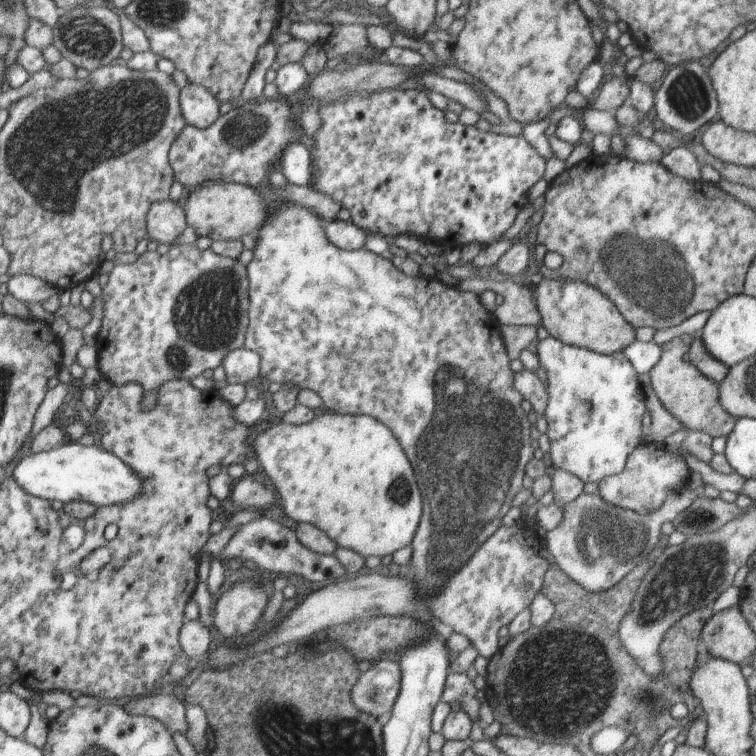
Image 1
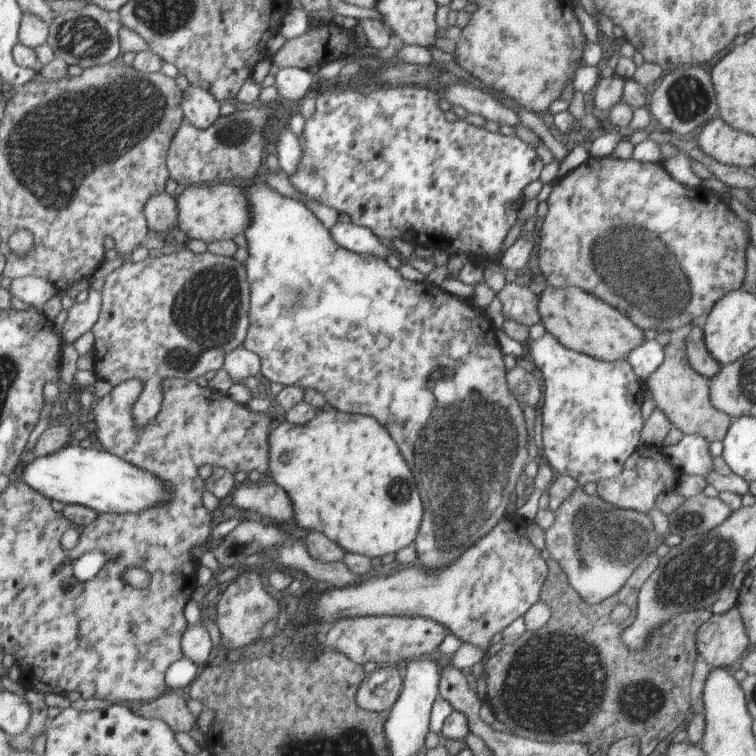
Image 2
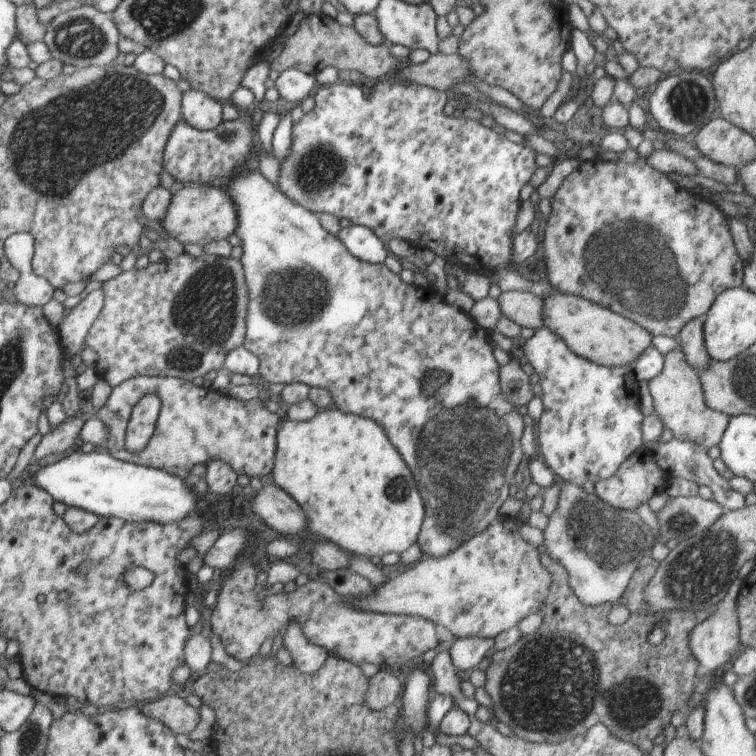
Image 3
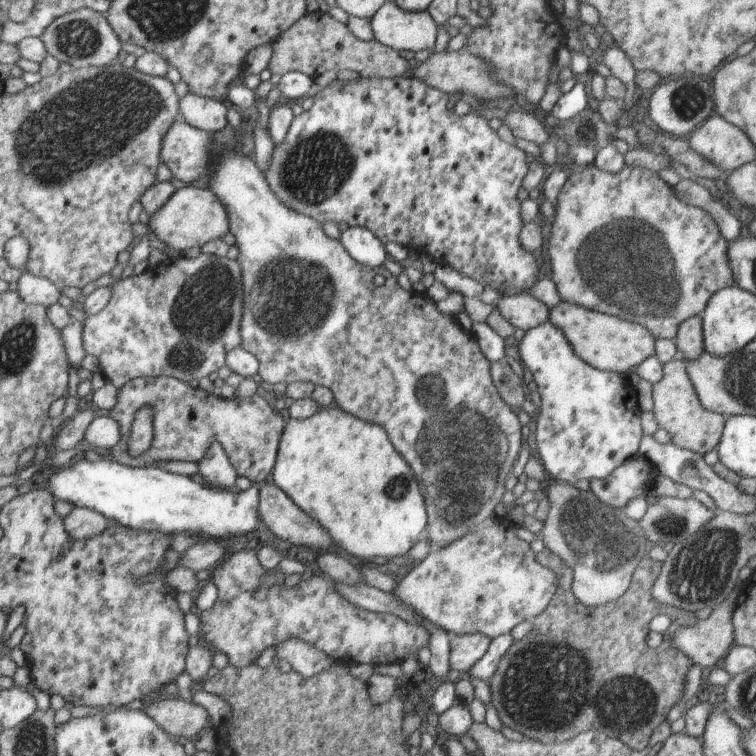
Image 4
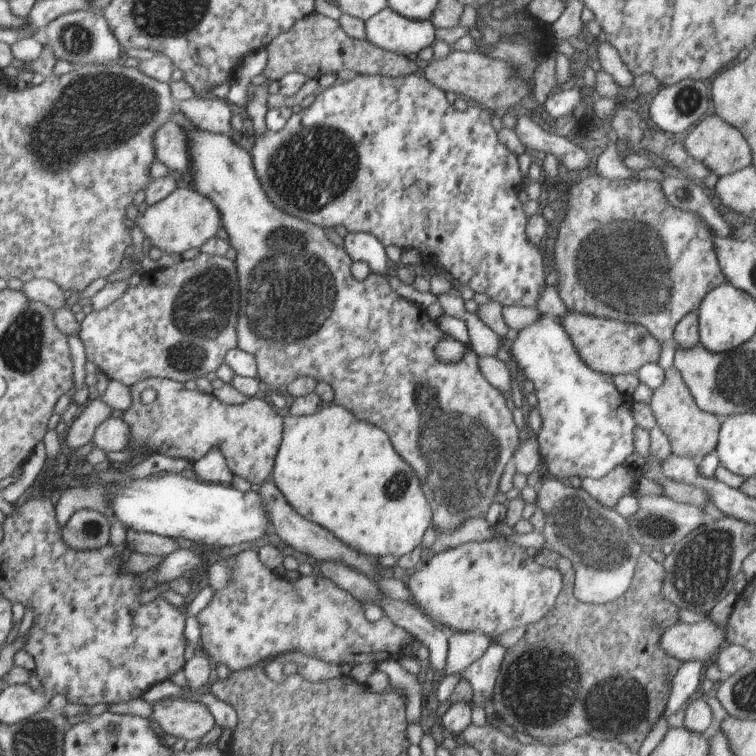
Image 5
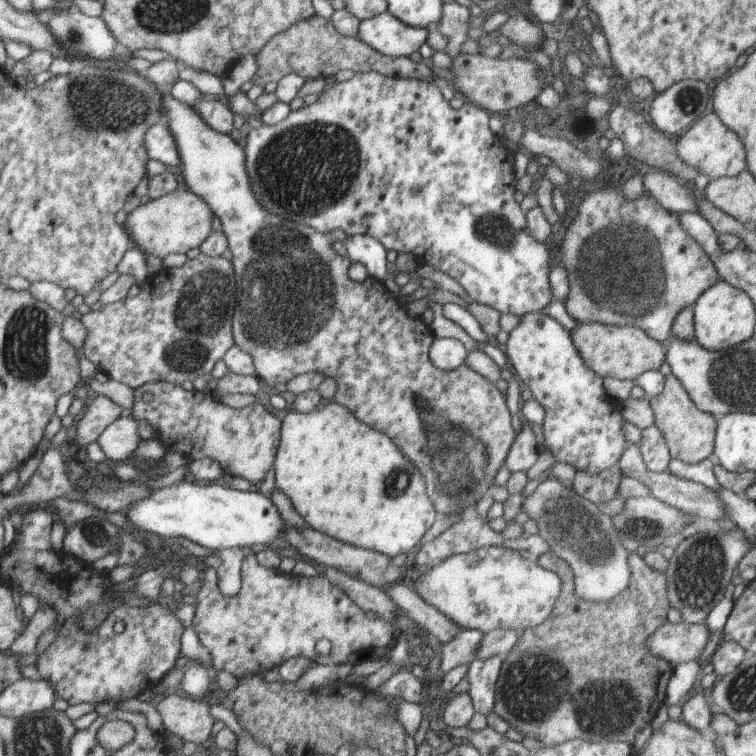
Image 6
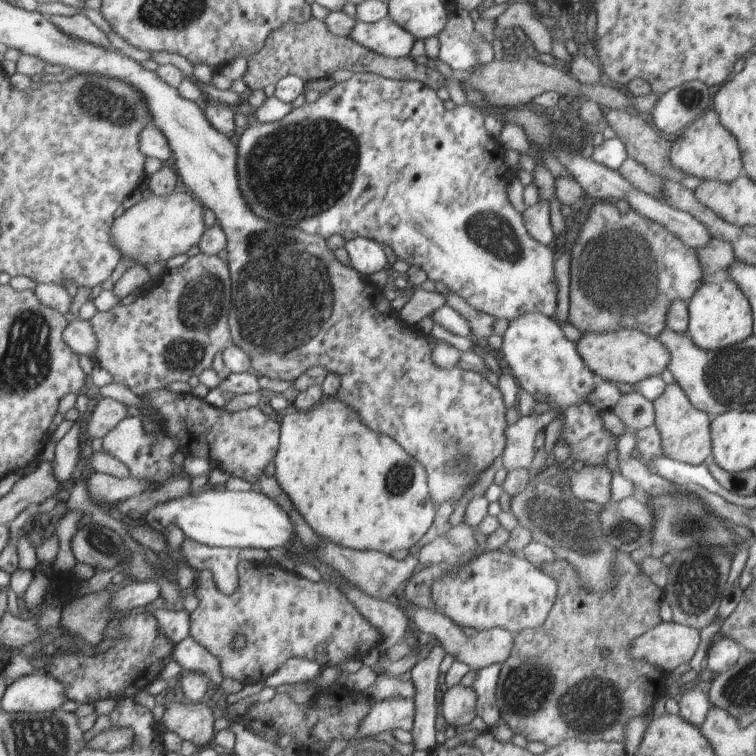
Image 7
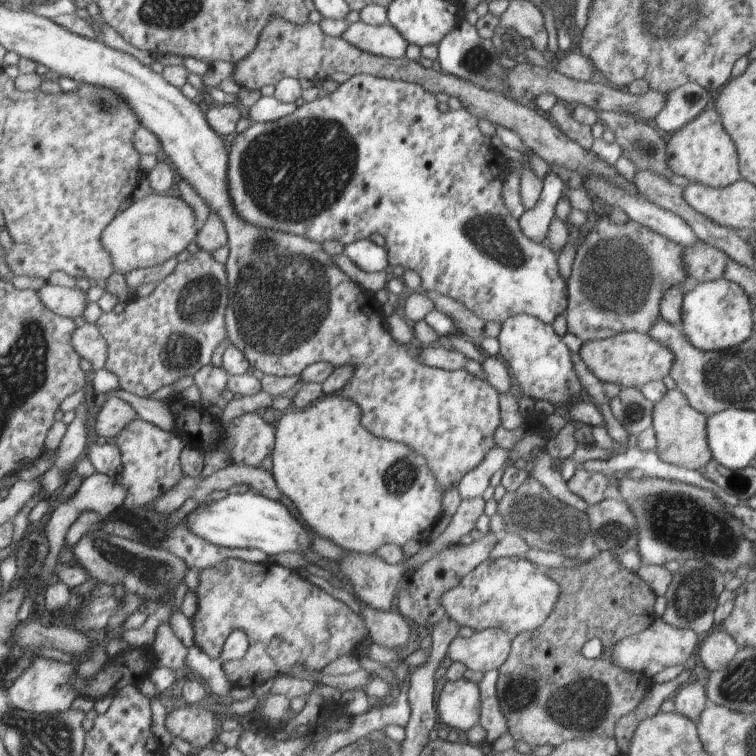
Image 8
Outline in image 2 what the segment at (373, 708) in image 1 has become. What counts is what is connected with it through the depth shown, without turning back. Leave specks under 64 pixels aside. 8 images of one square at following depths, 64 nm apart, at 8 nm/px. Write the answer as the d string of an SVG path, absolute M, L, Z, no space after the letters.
M378 665L374 672L366 674L366 678L362 680L358 692L356 692L356 698L354 698L356 704L366 711L374 712L389 712L393 705L398 700L402 689L403 671L396 666Z

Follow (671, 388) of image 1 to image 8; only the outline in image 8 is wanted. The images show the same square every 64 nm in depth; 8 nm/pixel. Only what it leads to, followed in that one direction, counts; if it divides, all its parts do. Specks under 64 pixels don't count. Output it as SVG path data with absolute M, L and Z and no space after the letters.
M680 389L668 390L662 400L653 405L652 429L655 432L655 452L660 460L692 470L704 468L713 458L708 446L707 417L694 410Z

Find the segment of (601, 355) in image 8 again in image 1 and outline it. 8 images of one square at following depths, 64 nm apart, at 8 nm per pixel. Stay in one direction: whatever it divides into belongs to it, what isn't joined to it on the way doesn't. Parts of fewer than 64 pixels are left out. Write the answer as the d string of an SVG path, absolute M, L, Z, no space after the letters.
M544 278L537 286L535 303L549 336L556 337L564 344L600 355L611 355L622 353L636 341L635 327L625 319L618 307L597 288L584 281Z

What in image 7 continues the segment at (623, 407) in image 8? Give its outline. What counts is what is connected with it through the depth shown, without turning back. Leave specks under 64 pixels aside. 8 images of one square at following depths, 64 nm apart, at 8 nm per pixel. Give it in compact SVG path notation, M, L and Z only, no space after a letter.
M639 390L623 394L613 407L612 412L627 428L631 428L635 432L654 425L653 403L644 398Z

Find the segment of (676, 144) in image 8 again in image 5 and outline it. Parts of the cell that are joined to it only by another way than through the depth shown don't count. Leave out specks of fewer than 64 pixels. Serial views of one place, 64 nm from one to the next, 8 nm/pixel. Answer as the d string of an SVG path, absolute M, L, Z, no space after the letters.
M715 112L702 118L691 129L682 146L692 159L702 163L718 177L734 174L751 166L751 150L747 140L737 128L724 122Z

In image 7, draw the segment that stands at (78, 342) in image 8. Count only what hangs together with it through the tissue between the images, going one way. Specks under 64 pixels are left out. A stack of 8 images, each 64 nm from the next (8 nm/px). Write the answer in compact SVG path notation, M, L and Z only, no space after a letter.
M77 318L71 323L68 322L68 326L66 326L63 332L63 339L65 344L76 354L84 354L95 365L98 364L95 351L98 348L99 342L88 319Z

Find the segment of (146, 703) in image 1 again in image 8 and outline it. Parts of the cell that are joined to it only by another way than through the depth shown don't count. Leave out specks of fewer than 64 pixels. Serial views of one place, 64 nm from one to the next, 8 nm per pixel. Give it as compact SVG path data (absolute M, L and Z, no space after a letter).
M194 703L173 710L165 719L165 726L172 737L180 737L191 748L211 746L219 734L213 713L203 703Z

